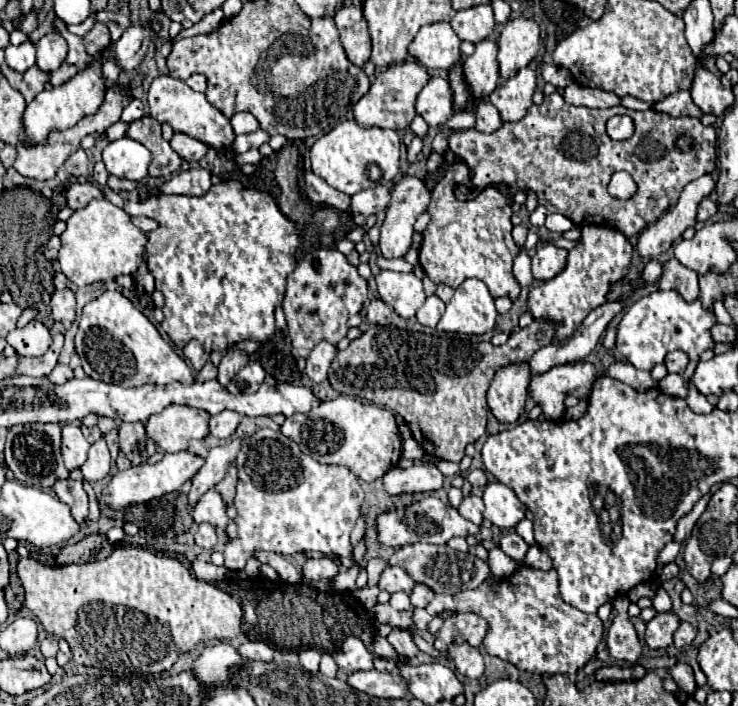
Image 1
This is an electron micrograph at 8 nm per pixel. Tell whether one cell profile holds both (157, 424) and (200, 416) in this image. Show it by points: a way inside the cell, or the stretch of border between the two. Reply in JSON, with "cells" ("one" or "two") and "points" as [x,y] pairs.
{"cells":"one","points":[[180,428]]}

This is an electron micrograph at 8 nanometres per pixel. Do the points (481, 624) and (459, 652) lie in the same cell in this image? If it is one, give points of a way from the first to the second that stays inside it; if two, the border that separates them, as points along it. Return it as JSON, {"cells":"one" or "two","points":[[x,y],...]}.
{"cells":"two","points":[[447,653],[449,646],[453,642],[468,642],[470,645],[472,645],[472,647],[478,648]]}

